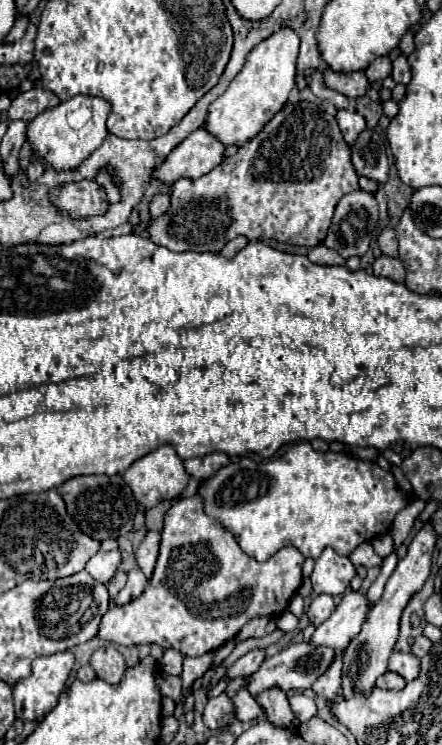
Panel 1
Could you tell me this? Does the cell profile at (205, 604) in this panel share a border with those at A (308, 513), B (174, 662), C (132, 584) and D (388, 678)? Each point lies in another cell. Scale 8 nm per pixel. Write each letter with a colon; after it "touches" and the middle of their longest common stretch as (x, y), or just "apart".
A: touches (237, 541)
B: touches (176, 649)
C: touches (133, 599)
D: apart

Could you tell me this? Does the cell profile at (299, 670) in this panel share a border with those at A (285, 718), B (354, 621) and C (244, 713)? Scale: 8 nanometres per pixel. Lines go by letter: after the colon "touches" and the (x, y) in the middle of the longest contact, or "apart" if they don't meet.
A: touches (271, 687)
B: touches (323, 646)
C: touches (250, 692)

